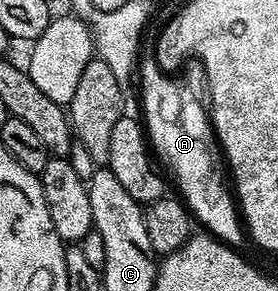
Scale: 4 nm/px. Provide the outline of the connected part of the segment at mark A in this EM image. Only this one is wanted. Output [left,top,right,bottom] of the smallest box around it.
[137,36,247,248]

